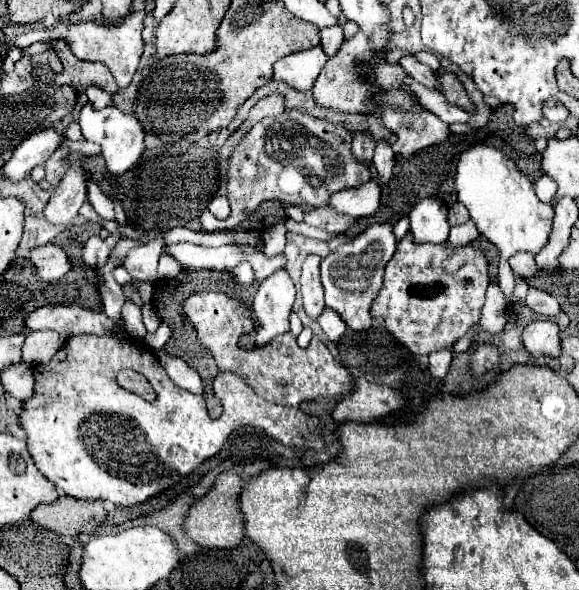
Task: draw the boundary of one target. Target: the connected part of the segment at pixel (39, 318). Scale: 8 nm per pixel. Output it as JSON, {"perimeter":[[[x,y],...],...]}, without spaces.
{"perimeter":[[[42,306],[24,316],[24,330],[56,330],[64,338],[76,334],[114,334],[122,336],[104,312],[72,306]]]}

